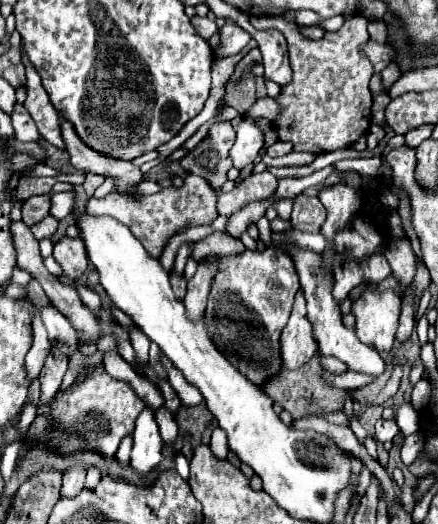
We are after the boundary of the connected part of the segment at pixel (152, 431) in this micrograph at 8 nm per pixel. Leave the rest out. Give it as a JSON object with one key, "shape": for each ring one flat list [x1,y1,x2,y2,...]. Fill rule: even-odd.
{"shape":[[144,408,140,418,136,420,136,430,132,438,134,444,130,452,130,466,140,476,146,476,156,470,162,460,162,438,154,420,154,410]]}

